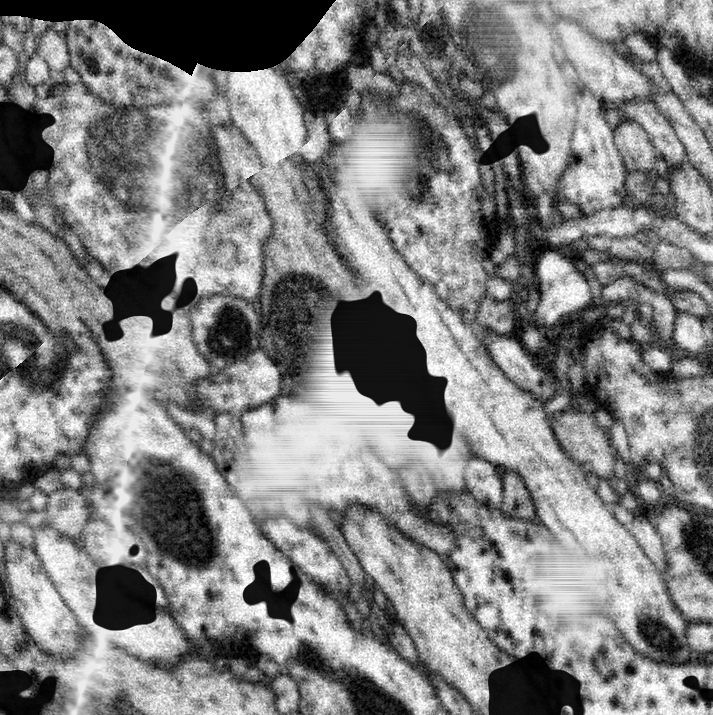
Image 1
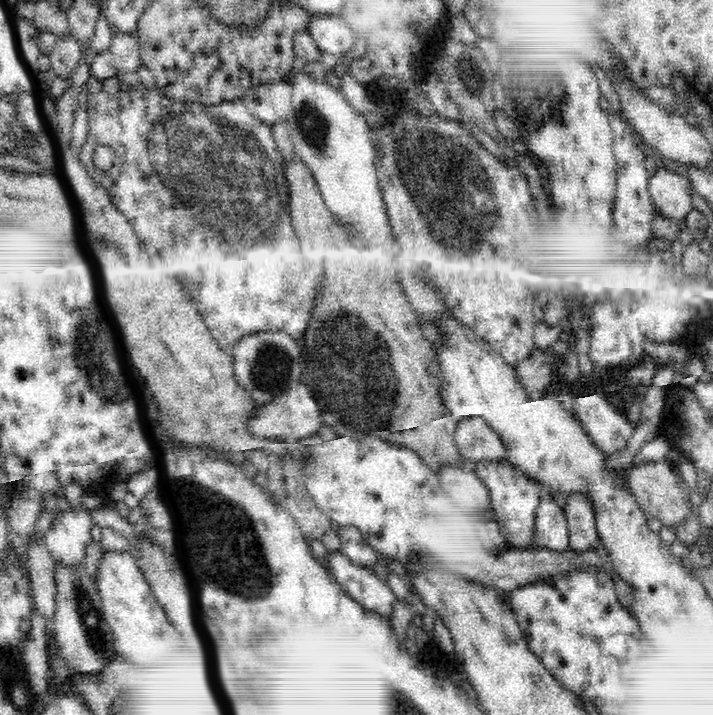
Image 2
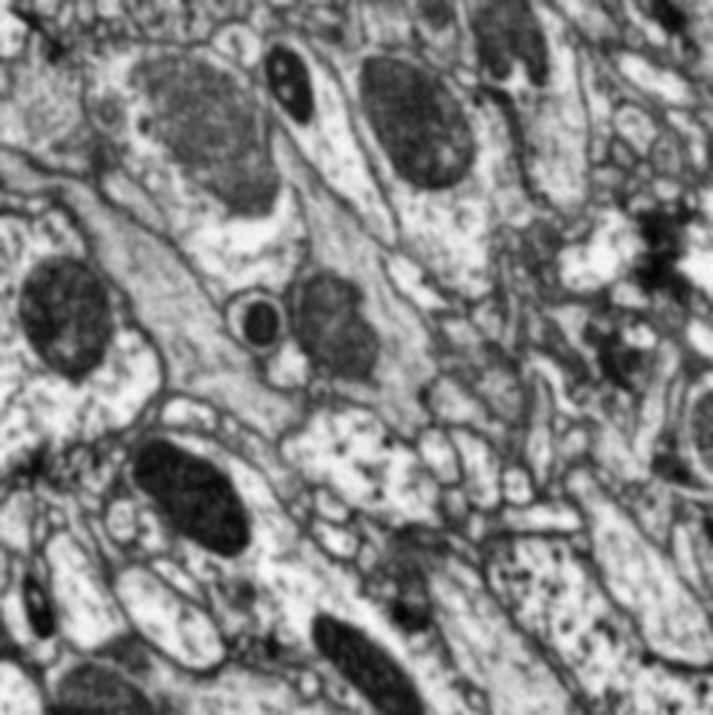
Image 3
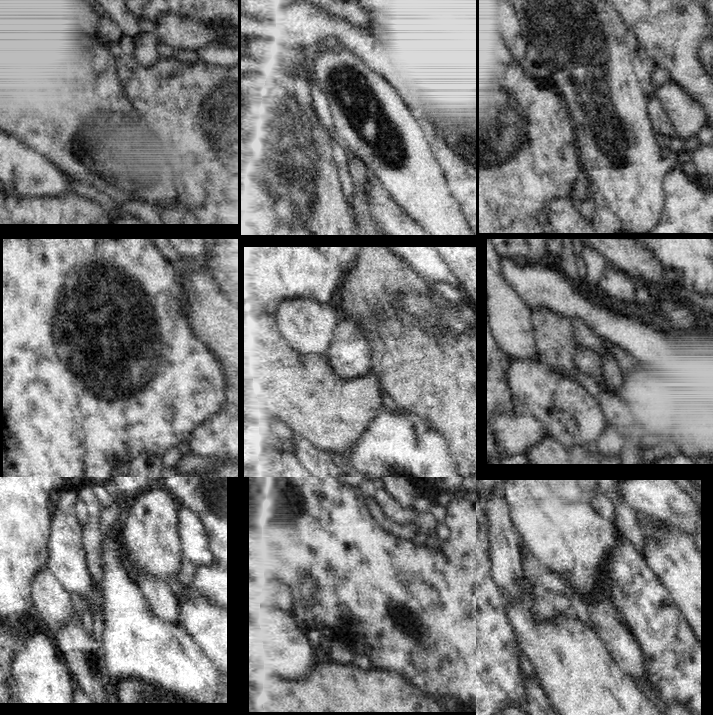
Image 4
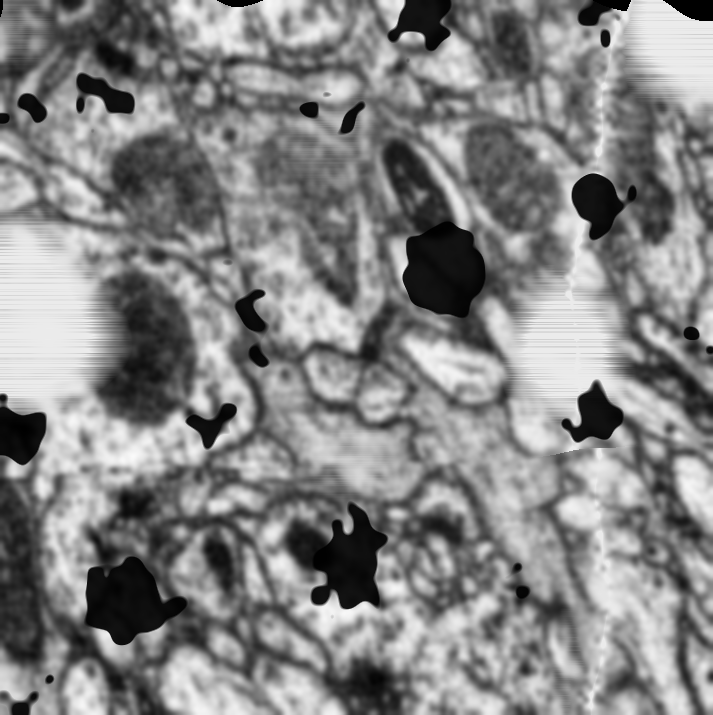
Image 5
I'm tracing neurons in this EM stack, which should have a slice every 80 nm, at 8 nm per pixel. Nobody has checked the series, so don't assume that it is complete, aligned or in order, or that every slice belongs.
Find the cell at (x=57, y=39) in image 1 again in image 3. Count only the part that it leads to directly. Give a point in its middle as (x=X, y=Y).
(x=110, y=5)

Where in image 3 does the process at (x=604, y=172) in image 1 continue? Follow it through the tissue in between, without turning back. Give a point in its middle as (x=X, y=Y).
(x=596, y=86)

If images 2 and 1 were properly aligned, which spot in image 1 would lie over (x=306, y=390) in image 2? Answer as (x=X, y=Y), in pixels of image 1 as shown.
(x=269, y=357)

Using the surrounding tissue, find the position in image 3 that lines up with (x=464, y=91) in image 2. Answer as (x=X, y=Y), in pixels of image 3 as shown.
(x=431, y=26)

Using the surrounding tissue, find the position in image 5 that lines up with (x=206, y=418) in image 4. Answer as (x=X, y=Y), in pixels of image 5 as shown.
(x=228, y=441)

